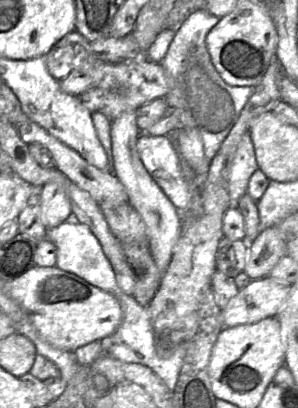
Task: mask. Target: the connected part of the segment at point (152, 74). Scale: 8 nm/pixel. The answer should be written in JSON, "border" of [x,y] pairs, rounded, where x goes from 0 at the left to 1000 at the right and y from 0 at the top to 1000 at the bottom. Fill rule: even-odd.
{"border":[[[255,74],[205,93],[151,135],[151,150],[161,176],[191,196],[248,172],[295,181],[315,211],[349,228],[349,257],[336,275],[372,297],[413,275],[460,272],[483,255],[550,240],[564,228],[560,186],[540,154],[510,152],[487,130],[399,154],[352,152],[315,135],[302,100]]]}

